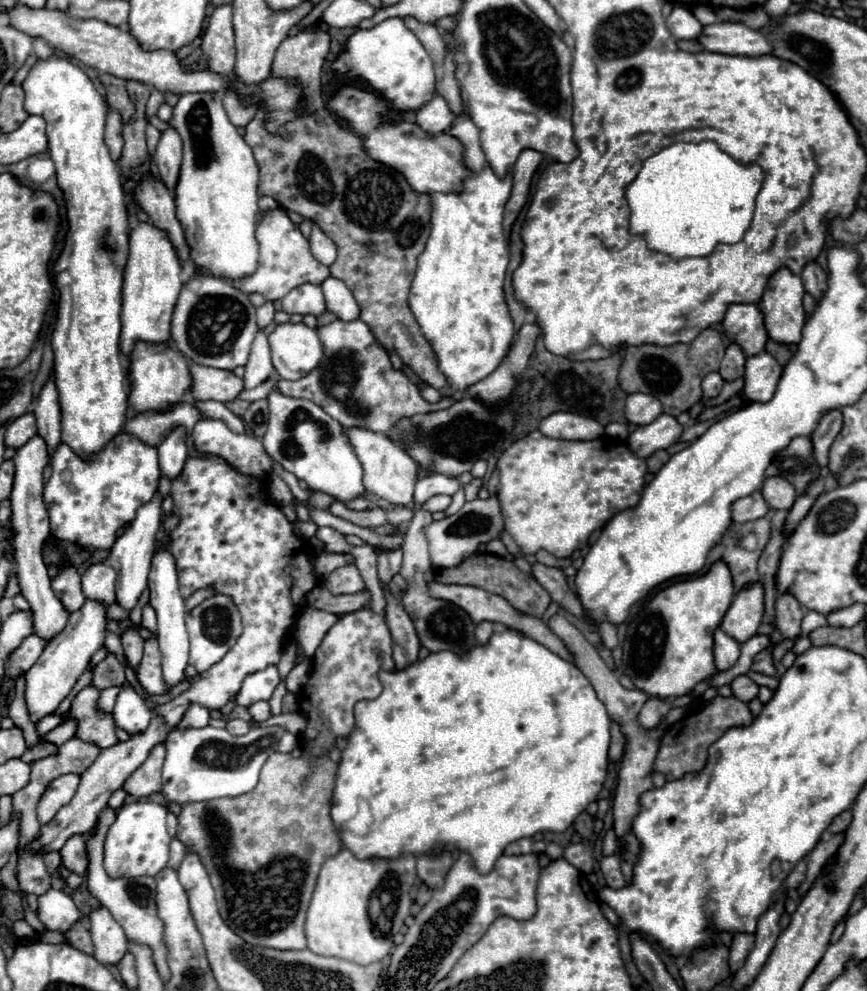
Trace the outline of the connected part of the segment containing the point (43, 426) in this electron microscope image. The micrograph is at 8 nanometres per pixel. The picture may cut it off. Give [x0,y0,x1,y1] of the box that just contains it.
[35,378,61,452]

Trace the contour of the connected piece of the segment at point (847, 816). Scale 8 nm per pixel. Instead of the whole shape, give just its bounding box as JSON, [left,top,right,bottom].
[827,810,851,834]

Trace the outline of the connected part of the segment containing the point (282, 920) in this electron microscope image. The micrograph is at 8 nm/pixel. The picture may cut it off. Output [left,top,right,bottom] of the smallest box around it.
[177,752,341,950]

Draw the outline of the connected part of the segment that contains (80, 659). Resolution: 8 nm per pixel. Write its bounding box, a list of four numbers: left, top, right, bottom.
[25,600,107,724]

